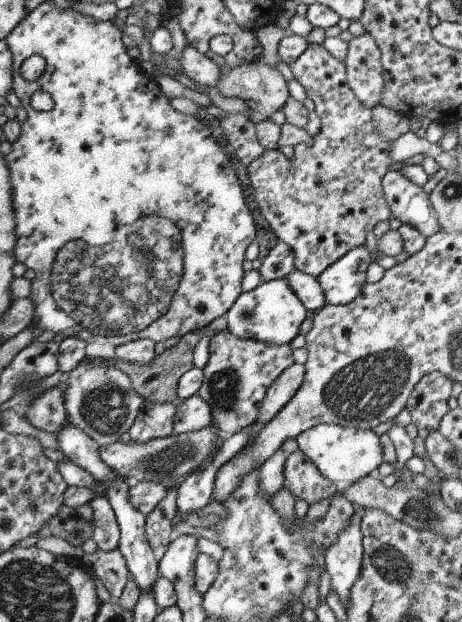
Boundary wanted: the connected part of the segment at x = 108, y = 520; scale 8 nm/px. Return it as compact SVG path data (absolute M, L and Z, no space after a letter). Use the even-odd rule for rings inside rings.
M102 494L96 495L87 503L93 509L93 536L100 550L109 552L119 546L119 525L109 499Z

